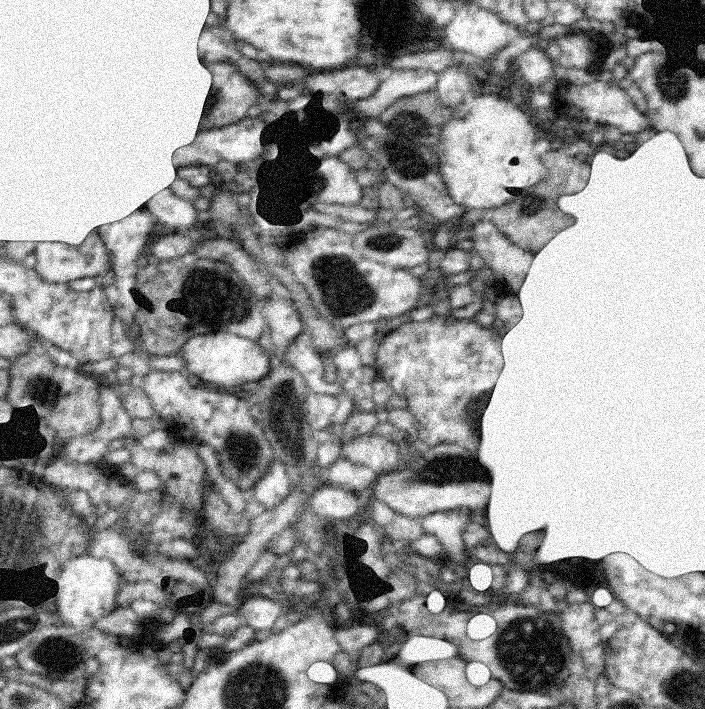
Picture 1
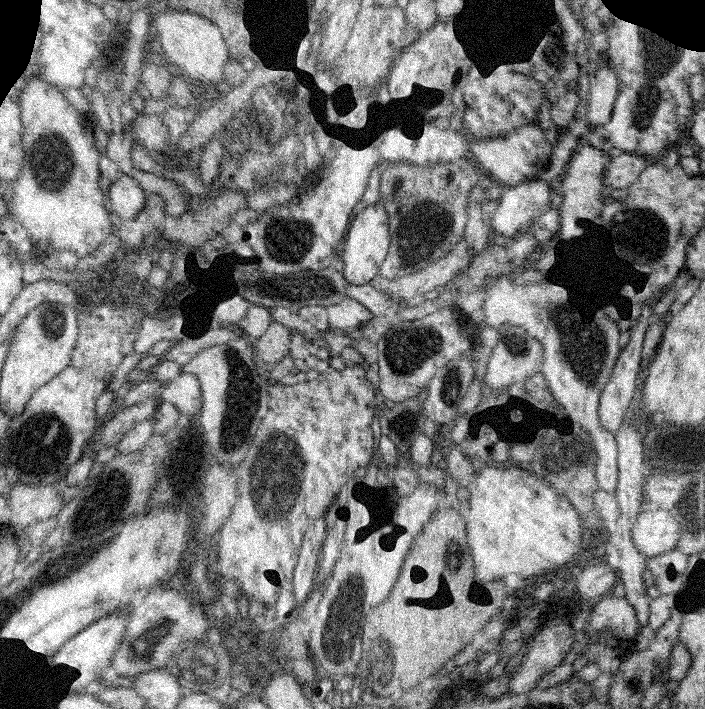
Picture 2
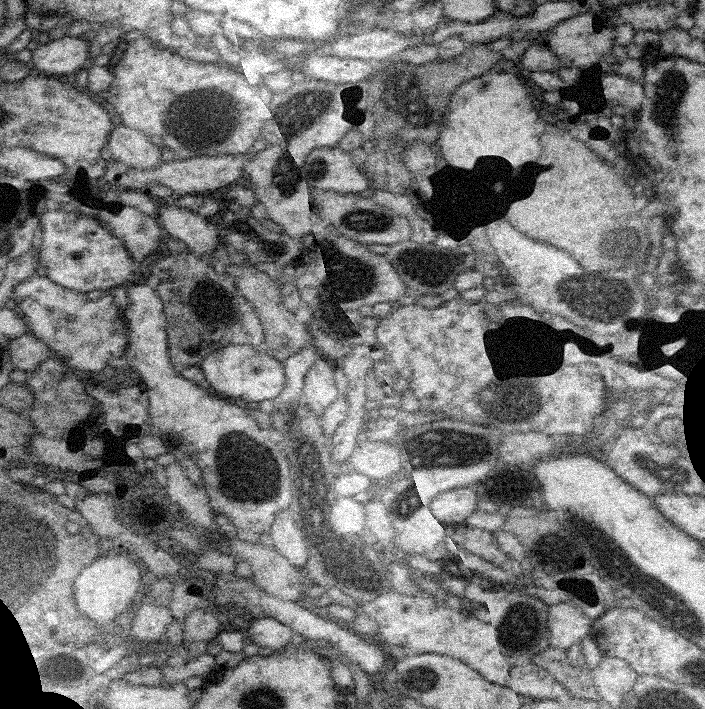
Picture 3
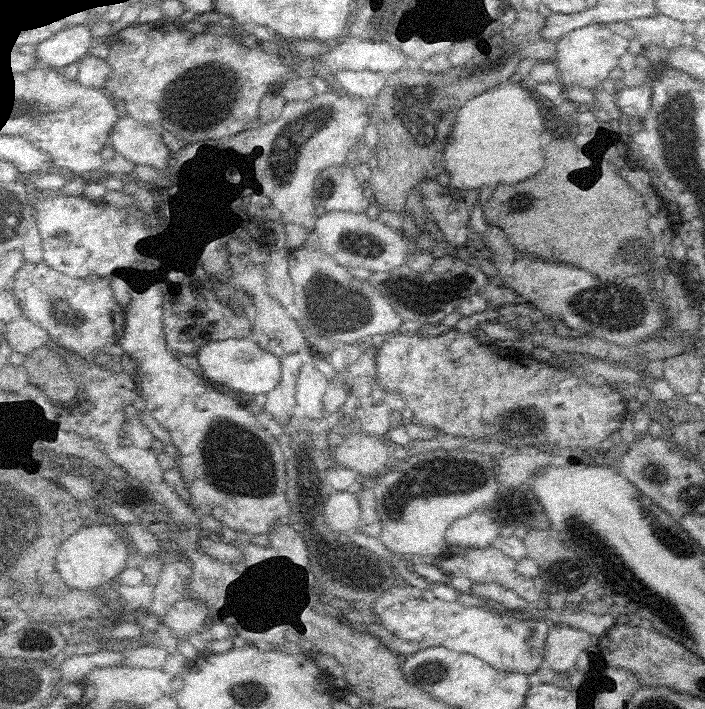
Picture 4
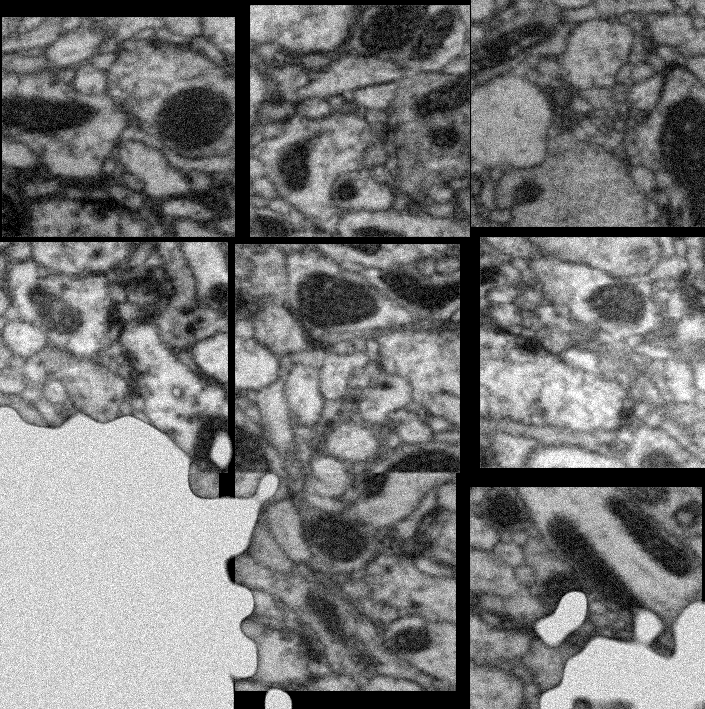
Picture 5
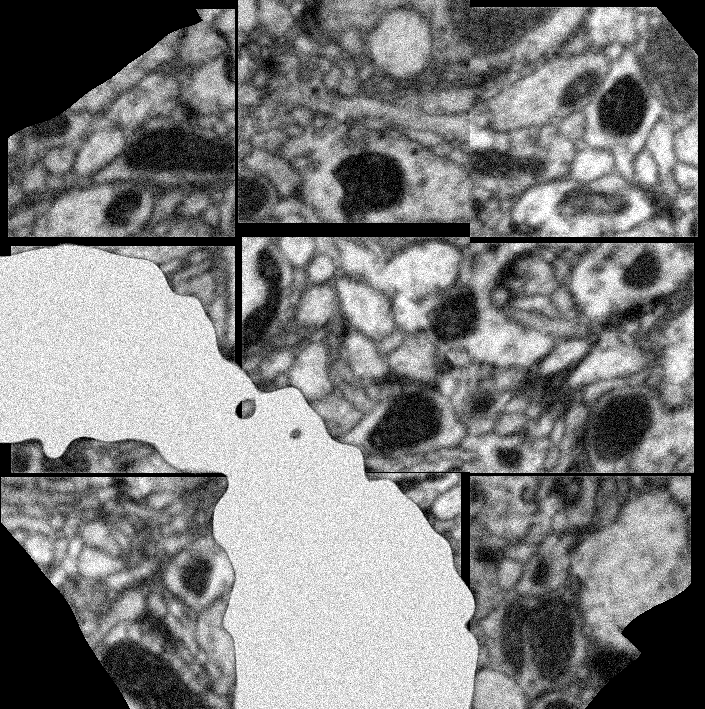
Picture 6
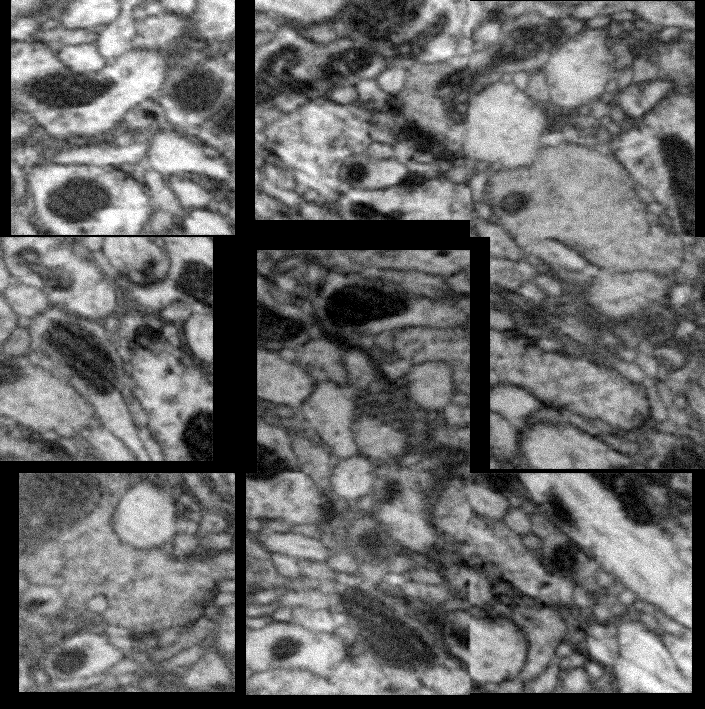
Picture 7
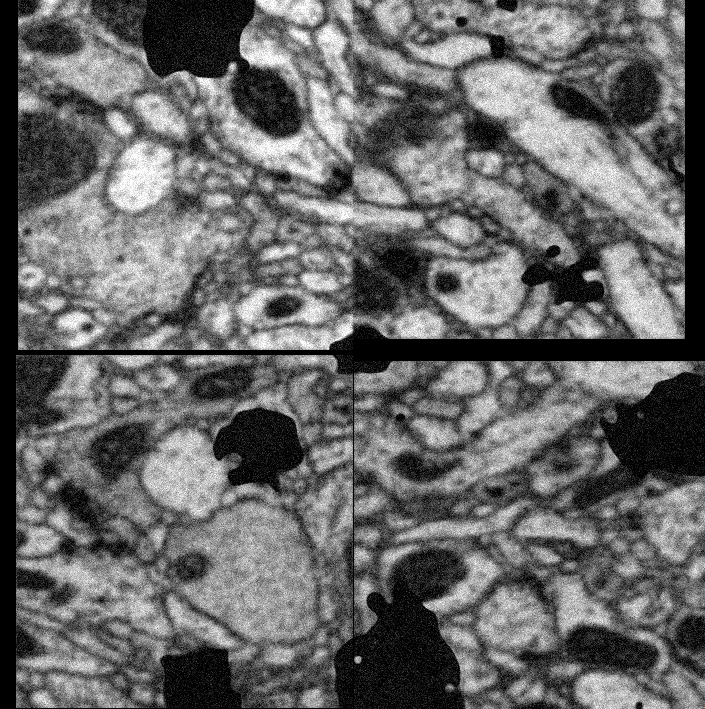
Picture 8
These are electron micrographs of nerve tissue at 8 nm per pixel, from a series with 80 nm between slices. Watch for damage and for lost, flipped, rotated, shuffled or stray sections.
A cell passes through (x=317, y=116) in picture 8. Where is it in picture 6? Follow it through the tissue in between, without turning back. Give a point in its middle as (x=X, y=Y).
(x=352, y=259)

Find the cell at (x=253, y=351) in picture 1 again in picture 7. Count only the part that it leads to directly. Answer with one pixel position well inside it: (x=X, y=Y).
(x=262, y=373)

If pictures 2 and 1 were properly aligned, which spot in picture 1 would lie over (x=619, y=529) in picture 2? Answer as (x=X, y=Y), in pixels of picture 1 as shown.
(x=480, y=58)

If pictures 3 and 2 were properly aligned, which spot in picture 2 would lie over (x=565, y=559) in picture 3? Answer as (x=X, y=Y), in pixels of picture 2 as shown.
(x=90, y=508)

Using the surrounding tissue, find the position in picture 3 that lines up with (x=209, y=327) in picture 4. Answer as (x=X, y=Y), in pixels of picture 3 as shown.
(x=216, y=334)

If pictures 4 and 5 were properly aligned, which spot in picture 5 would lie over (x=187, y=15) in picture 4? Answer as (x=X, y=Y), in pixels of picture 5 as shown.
(x=182, y=36)

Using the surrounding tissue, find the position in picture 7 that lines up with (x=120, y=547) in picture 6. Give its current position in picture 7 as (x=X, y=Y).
(x=691, y=377)

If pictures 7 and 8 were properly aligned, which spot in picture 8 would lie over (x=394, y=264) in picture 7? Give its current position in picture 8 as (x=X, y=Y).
(x=44, y=607)

